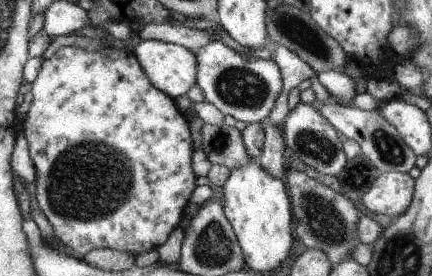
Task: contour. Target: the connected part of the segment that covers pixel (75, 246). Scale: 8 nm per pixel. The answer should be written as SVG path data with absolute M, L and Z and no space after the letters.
M76 46L60 48L51 58L42 61L38 76L32 85L33 101L26 118L23 121L24 135L28 141L29 153L36 170L36 203L42 209L42 213L48 217L52 225L53 235L68 247L76 257L84 257L92 249L118 249L128 253L146 253L166 243L172 229L180 223L182 211L186 209L186 203L190 201L195 192L195 181L198 176L190 167L192 149L190 149L190 129L174 101L164 95L162 91L152 85L147 74L140 67L139 59L134 53L125 49L111 47L100 48L97 51L87 51Z

